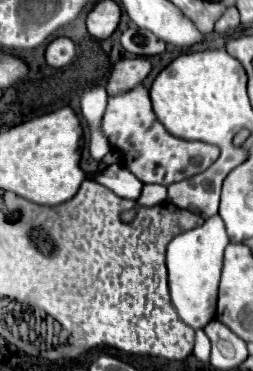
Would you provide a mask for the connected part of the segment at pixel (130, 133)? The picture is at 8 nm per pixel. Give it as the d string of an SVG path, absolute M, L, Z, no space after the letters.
M136 86L130 92L108 98L102 130L108 136L112 150L124 152L124 166L130 168L144 184L168 186L186 177L196 176L210 168L220 156L220 150L212 144L180 140L166 132L152 110L150 96L144 86Z

